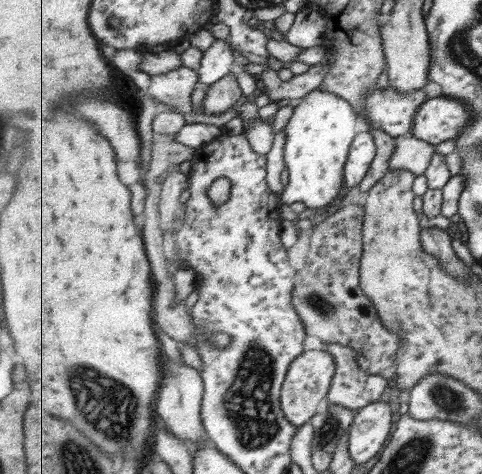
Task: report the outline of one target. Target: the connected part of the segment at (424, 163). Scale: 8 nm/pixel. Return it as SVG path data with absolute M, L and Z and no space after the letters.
M397 136L395 141L397 148L391 156L389 170L407 169L417 176L425 174L433 160L435 145L425 144L423 140L413 136Z

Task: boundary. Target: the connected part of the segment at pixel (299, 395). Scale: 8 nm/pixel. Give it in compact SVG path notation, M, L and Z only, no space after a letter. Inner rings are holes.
M303 351L303 354L294 360L282 386L282 409L287 420L298 427L309 423L318 414L322 402L326 400L334 383L336 371L335 357L329 351Z

